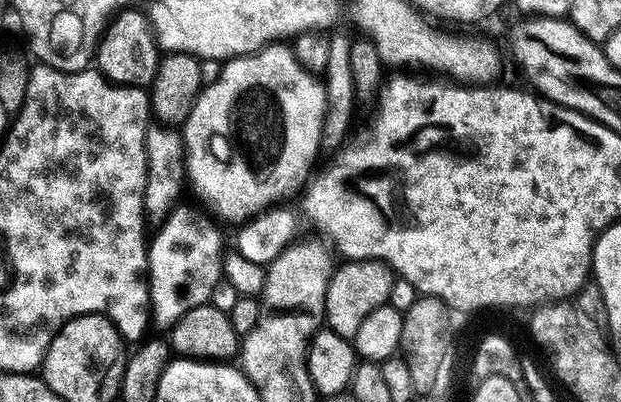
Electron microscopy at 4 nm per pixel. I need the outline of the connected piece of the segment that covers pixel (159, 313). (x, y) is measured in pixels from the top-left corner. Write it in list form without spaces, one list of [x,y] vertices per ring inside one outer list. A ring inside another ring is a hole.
[[[184,205],[175,206],[157,228],[157,234],[155,237],[153,234],[147,248],[150,316],[151,324],[156,329],[169,330],[192,307],[207,304],[212,288],[222,280],[220,227],[204,216],[201,210],[195,209]]]

